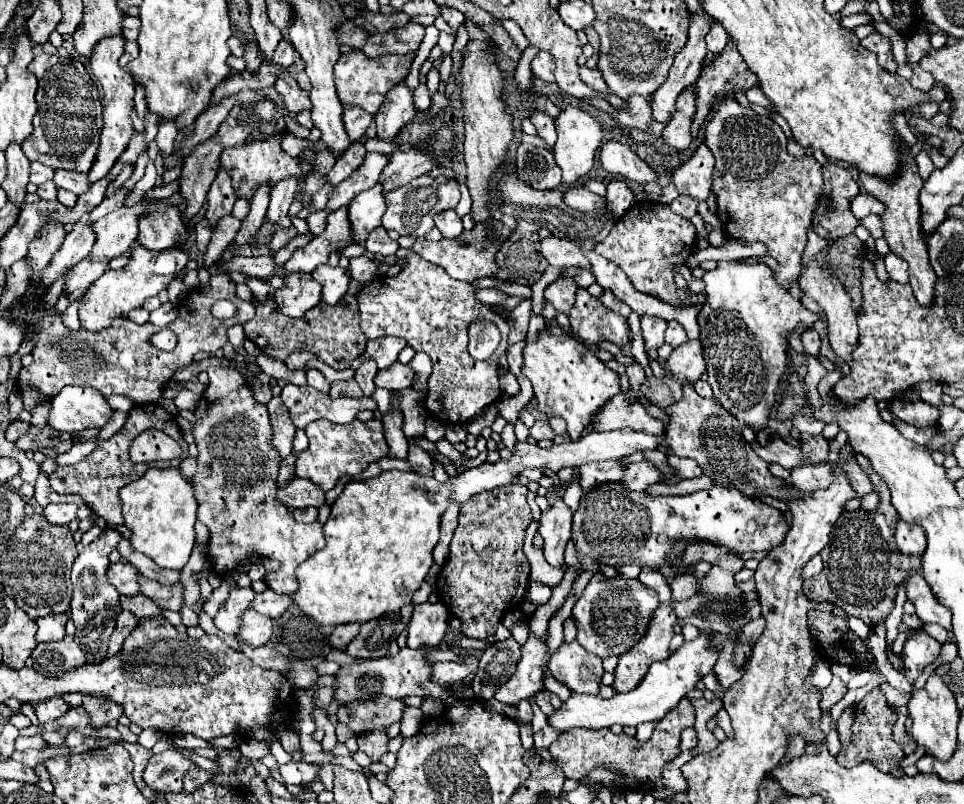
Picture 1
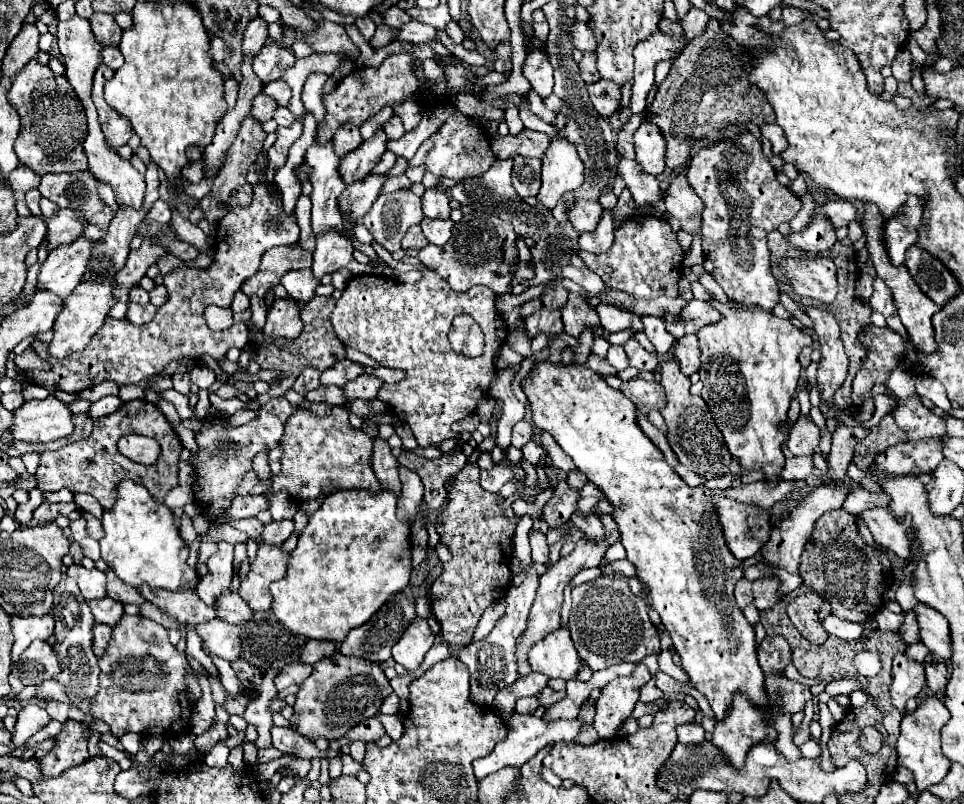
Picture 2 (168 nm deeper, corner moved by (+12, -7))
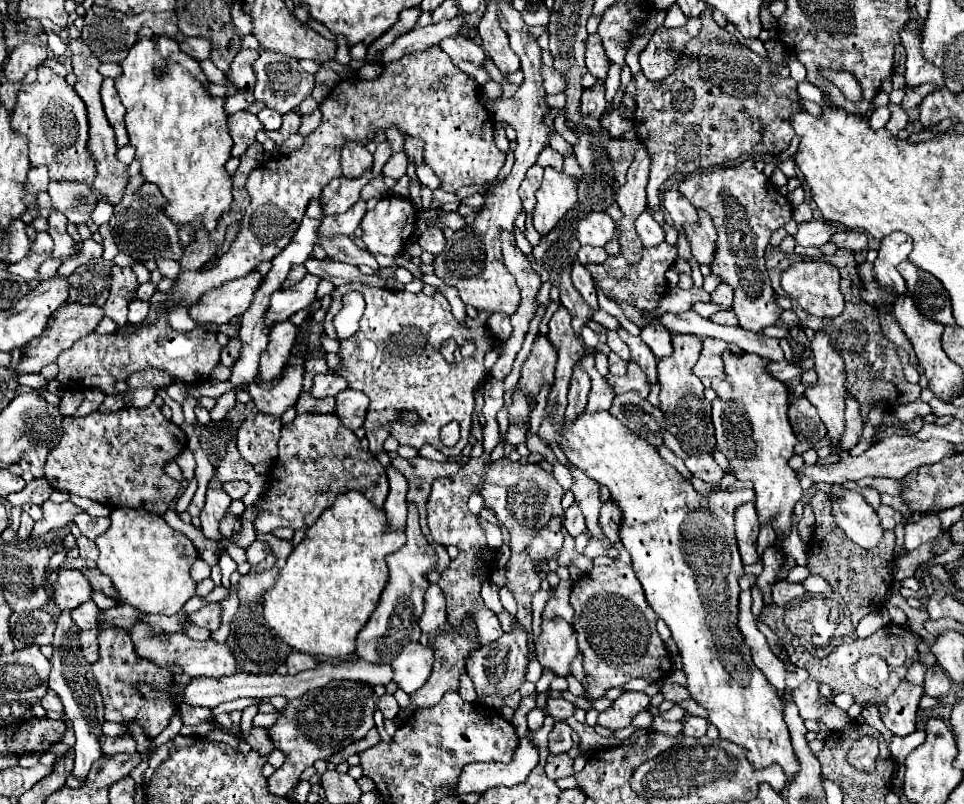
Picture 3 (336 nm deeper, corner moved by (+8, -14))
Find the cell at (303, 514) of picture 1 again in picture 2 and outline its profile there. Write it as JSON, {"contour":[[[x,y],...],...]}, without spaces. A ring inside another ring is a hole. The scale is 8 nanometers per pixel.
{"contour":[[[280,520],[280,522],[266,524],[262,538],[272,544],[282,544],[290,538],[292,532],[294,532],[294,520]]]}

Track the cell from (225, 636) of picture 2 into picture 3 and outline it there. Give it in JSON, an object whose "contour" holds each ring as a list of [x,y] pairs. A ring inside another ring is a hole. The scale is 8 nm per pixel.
{"contour":[[[136,623],[134,627],[130,627],[130,639],[134,643],[134,651],[142,657],[148,659],[152,663],[156,663],[158,667],[164,667],[168,671],[172,671],[172,675],[180,675],[186,673],[188,677],[200,677],[200,675],[214,675],[214,677],[222,677],[222,675],[234,675],[236,673],[236,659],[230,653],[230,649],[226,645],[218,645],[212,639],[208,641],[194,641],[184,633],[172,633],[172,635],[156,635],[152,631],[152,627],[148,627],[146,623]]]}

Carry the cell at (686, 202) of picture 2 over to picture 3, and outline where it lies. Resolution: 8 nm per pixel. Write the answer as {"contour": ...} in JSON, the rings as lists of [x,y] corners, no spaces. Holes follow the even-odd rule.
{"contour":[[[698,211],[698,217],[700,217],[700,223],[694,227],[694,225],[686,225],[684,227],[684,233],[686,233],[686,239],[692,247],[692,257],[700,263],[700,265],[712,265],[712,259],[714,259],[714,251],[716,251],[716,239],[718,239],[718,233],[712,225],[712,219],[706,211]]]}

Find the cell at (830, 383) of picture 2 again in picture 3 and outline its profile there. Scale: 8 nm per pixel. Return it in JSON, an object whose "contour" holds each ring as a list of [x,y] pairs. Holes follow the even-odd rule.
{"contour":[[[816,333],[812,345],[810,345],[812,353],[814,353],[814,367],[818,373],[818,383],[814,385],[814,389],[806,389],[806,397],[808,401],[818,409],[818,415],[822,419],[822,423],[828,429],[828,439],[832,445],[840,443],[840,435],[844,433],[844,399],[846,399],[846,371],[844,371],[844,361],[842,357],[832,349],[830,345],[830,337],[826,333]]]}

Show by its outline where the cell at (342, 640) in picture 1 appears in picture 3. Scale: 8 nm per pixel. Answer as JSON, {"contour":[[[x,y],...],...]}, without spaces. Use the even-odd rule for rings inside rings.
{"contour":[[[294,651],[294,653],[288,655],[286,665],[288,665],[288,675],[296,675],[296,673],[300,673],[300,671],[306,671],[306,669],[316,667],[316,659],[314,659],[312,655]]]}

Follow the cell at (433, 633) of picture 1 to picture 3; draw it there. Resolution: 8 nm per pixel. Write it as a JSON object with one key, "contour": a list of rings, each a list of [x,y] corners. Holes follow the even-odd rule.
{"contour":[[[418,641],[408,643],[402,649],[402,653],[392,661],[394,669],[392,681],[398,685],[398,689],[412,695],[430,677],[432,663],[434,663],[434,651],[430,645],[424,647]]]}

